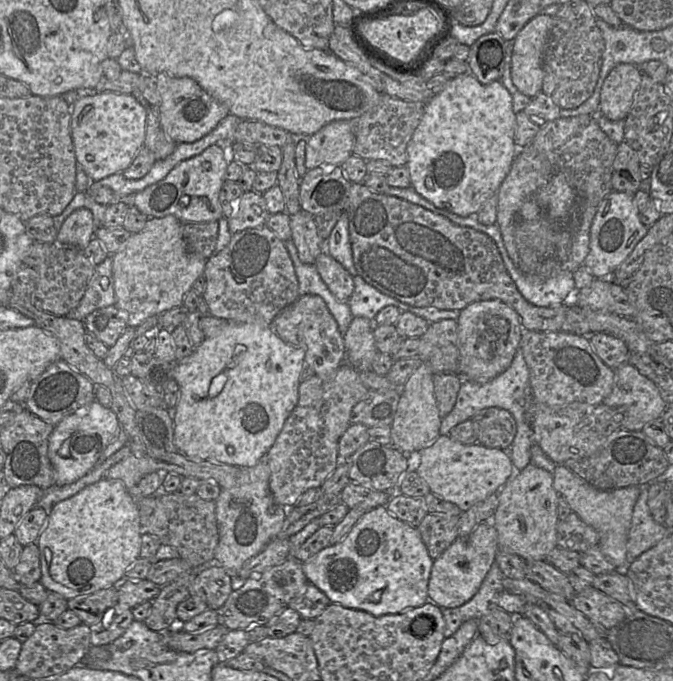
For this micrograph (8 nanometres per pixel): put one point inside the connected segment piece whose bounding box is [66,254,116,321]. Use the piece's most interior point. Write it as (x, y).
(100, 292)

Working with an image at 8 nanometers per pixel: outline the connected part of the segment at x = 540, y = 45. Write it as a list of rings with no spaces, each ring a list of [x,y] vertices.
[[[539,14],[531,19],[513,41],[511,78],[515,87],[532,98],[542,91],[544,52],[553,18]]]

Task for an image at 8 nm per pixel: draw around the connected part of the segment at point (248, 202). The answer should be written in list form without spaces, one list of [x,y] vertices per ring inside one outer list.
[[[253,191],[244,192],[229,218],[229,230],[232,234],[266,225],[270,213],[263,195]]]

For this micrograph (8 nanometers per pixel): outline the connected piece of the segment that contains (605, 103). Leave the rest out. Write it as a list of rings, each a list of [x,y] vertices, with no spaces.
[[[633,64],[615,66],[605,78],[600,92],[599,111],[611,121],[624,120],[641,83],[642,71]]]

